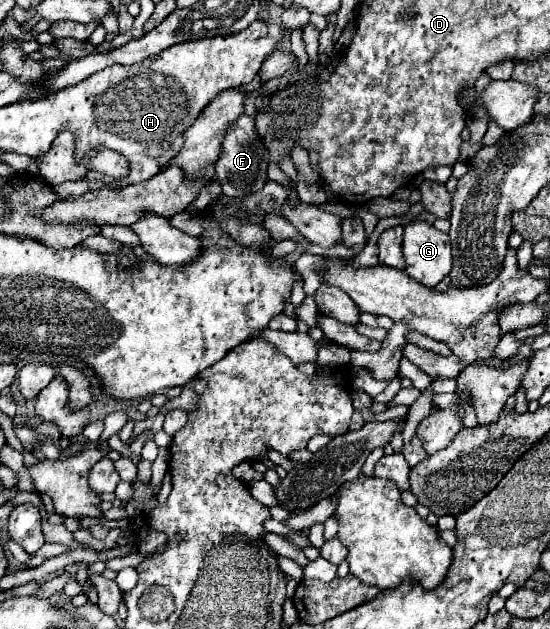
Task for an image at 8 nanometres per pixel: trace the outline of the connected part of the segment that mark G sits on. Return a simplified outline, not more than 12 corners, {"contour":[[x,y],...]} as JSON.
{"contour":[[405,226],[405,272],[437,286],[451,272],[449,236]]}

